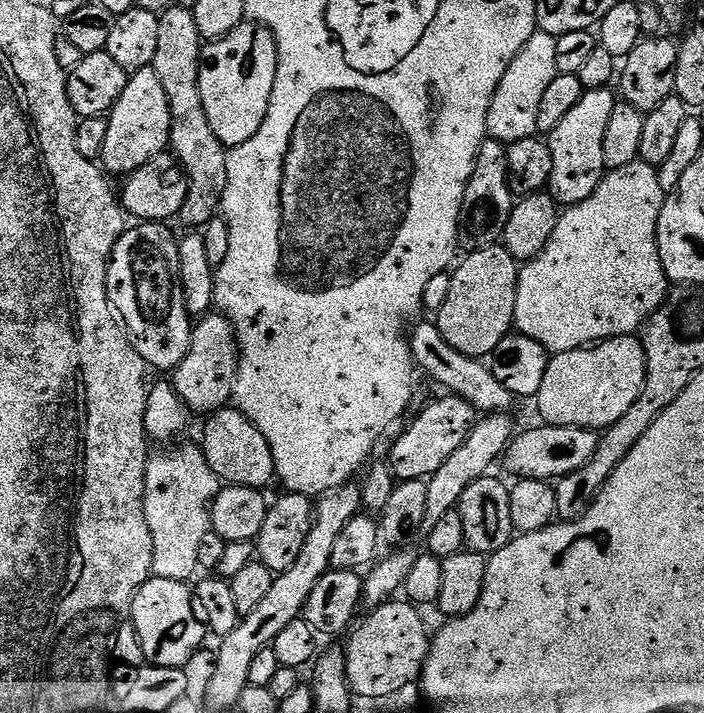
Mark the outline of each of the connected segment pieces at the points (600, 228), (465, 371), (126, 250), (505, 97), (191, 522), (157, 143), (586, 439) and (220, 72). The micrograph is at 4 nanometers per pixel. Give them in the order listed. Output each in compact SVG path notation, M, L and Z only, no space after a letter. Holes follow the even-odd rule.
M639 159L630 162L630 166L611 169L586 202L565 207L554 226L554 234L550 234L550 242L520 268L514 306L515 331L526 338L534 338L534 342L541 344L549 354L639 333L646 321L663 306L670 291L656 241L658 218L665 199L662 182L658 182L657 165Z
M435 323L420 324L416 329L411 329L410 343L412 345L412 359L415 367L420 368L432 380L437 380L453 396L461 396L477 413L508 412L514 398L498 378L494 378L491 367L483 359L466 354L458 354L446 338L436 329Z
M164 222L133 225L125 227L108 263L108 301L149 369L168 374L186 358L194 327L182 290L178 236Z
M536 31L518 50L518 58L510 62L506 74L502 74L502 82L498 82L498 90L490 102L488 115L488 136L500 141L507 146L519 140L530 140L537 135L536 123L538 122L538 105L558 75L557 65L558 42L556 37Z
M188 444L149 459L144 487L144 513L154 540L152 571L155 577L191 581L199 569L198 551L203 535L211 531L212 504L222 481L210 469L199 445Z
M152 68L129 75L122 98L112 107L108 116L106 146L102 146L100 160L105 173L113 177L127 177L129 172L138 170L157 154L169 147L171 138L171 112L166 92ZM113 172L113 173L112 173Z
M541 423L540 428L528 428L524 433L513 435L508 451L504 453L503 463L508 463L508 468L513 472L513 477L521 480L547 480L555 482L560 477L586 466L590 458L594 456L594 450L598 450L600 432L595 428L579 428L578 426L554 426L553 424Z
M259 22L239 24L221 40L205 43L200 52L200 90L207 121L228 150L250 142L268 113L278 66L276 40Z

